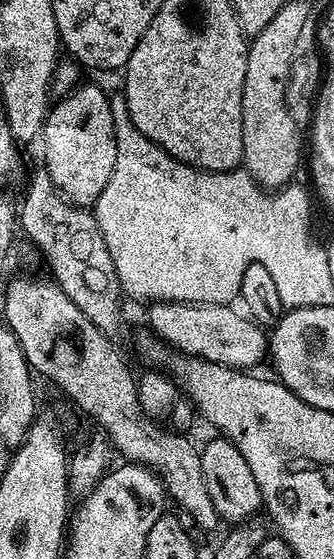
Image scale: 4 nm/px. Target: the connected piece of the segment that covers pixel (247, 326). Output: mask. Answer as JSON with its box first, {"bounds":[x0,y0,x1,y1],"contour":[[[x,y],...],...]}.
{"bounds":[146,302,268,370],"contour":[[[156,302],[148,307],[146,316],[151,333],[155,334],[162,342],[172,347],[175,351],[187,357],[205,359],[208,362],[220,363],[226,367],[252,370],[258,362],[267,359],[268,337],[267,333],[251,318],[241,311],[234,311],[231,305],[198,305],[185,302]]]}

